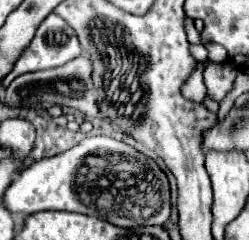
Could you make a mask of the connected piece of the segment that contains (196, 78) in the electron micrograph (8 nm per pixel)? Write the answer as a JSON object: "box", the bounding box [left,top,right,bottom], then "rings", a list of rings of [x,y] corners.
{"box":[182,61,210,101],"rings":[[[200,61],[198,65],[196,65],[196,71],[190,75],[190,79],[184,83],[184,87],[182,87],[182,95],[184,97],[188,97],[190,101],[202,101],[204,99],[204,95],[206,95],[206,87],[204,87],[204,77],[202,77],[202,73],[204,73],[204,69],[208,67],[208,63],[210,61]]]}

